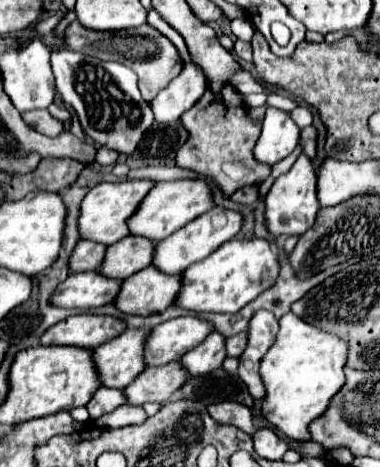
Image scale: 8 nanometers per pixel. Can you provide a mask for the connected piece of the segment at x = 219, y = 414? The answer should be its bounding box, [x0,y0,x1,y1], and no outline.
[208,401,254,433]

